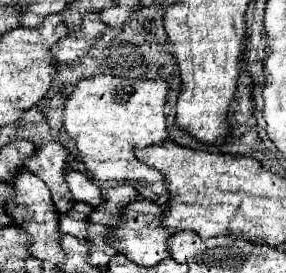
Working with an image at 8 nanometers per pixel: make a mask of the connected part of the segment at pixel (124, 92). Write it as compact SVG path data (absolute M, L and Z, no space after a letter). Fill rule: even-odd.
M94 76L76 86L64 106L64 126L76 140L80 158L94 180L164 182L158 170L136 160L134 148L168 142L170 128L164 112L168 92L170 86L166 80L124 80L116 76ZM104 102L108 106L102 118Z

